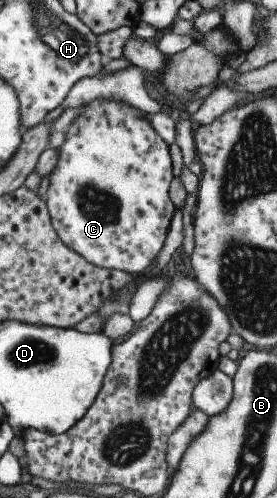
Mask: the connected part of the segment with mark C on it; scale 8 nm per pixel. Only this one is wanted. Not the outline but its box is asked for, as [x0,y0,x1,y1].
[45,98,176,274]

